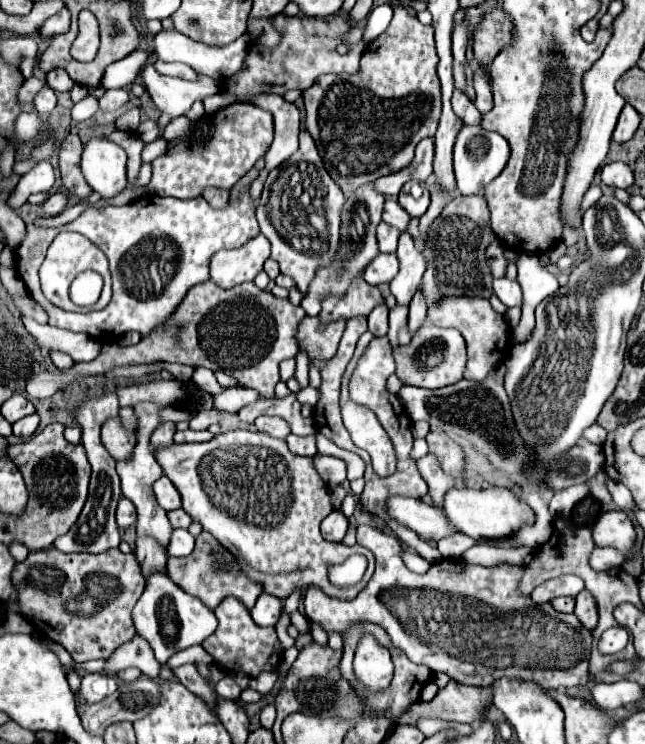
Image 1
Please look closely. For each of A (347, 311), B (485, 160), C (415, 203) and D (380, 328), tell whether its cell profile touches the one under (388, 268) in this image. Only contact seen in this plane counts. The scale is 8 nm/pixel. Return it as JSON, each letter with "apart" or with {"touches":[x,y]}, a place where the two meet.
{"A":{"touches":[367,282]},"B":"apart","C":"apart","D":"apart"}

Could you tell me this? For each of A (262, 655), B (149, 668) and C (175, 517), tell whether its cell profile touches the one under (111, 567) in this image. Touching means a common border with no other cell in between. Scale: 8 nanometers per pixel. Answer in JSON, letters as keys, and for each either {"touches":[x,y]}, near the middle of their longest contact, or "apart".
{"A":"apart","B":{"touches":[121,646]},"C":"apart"}

